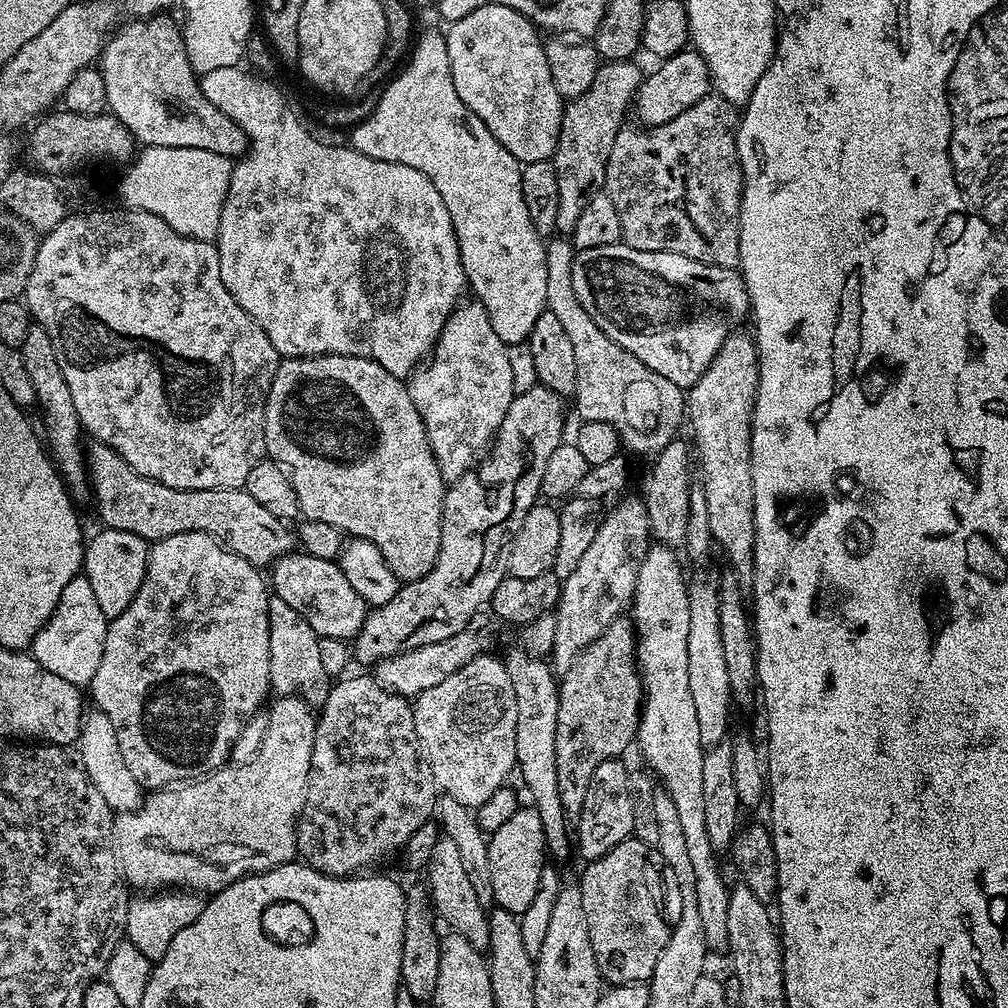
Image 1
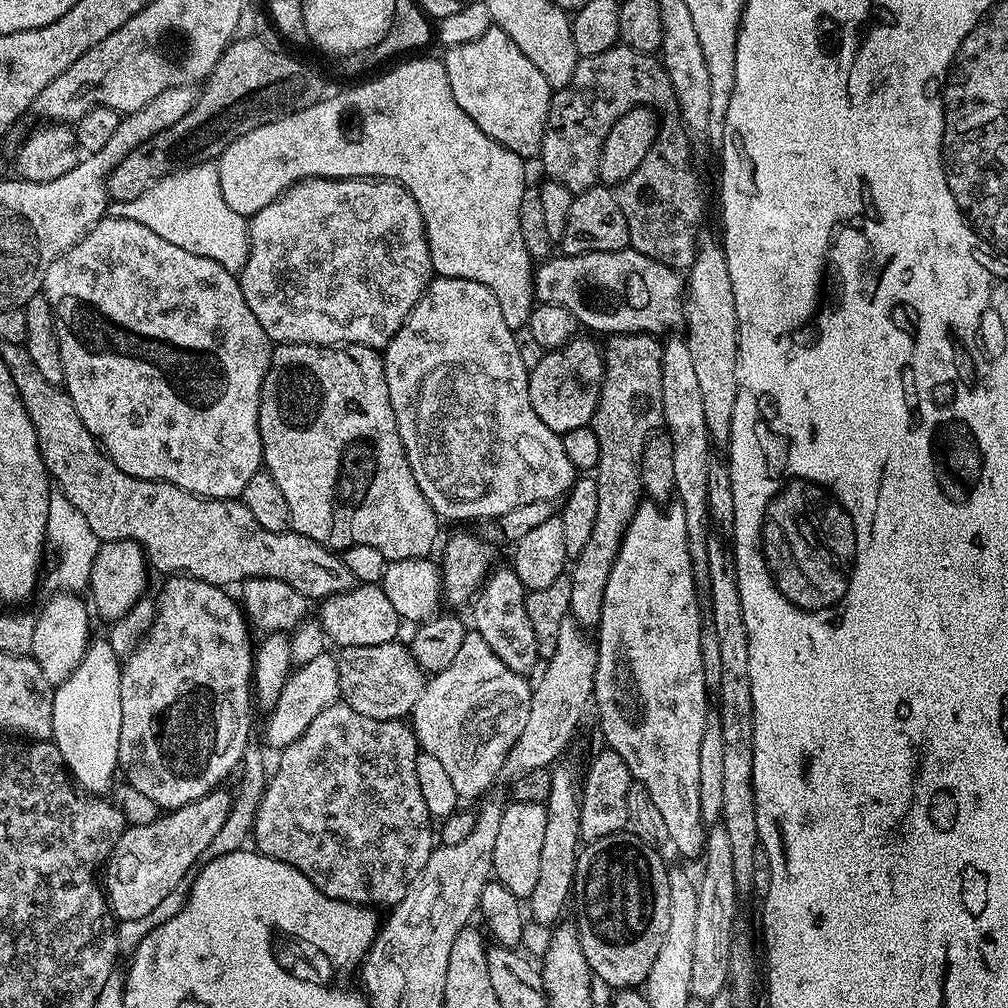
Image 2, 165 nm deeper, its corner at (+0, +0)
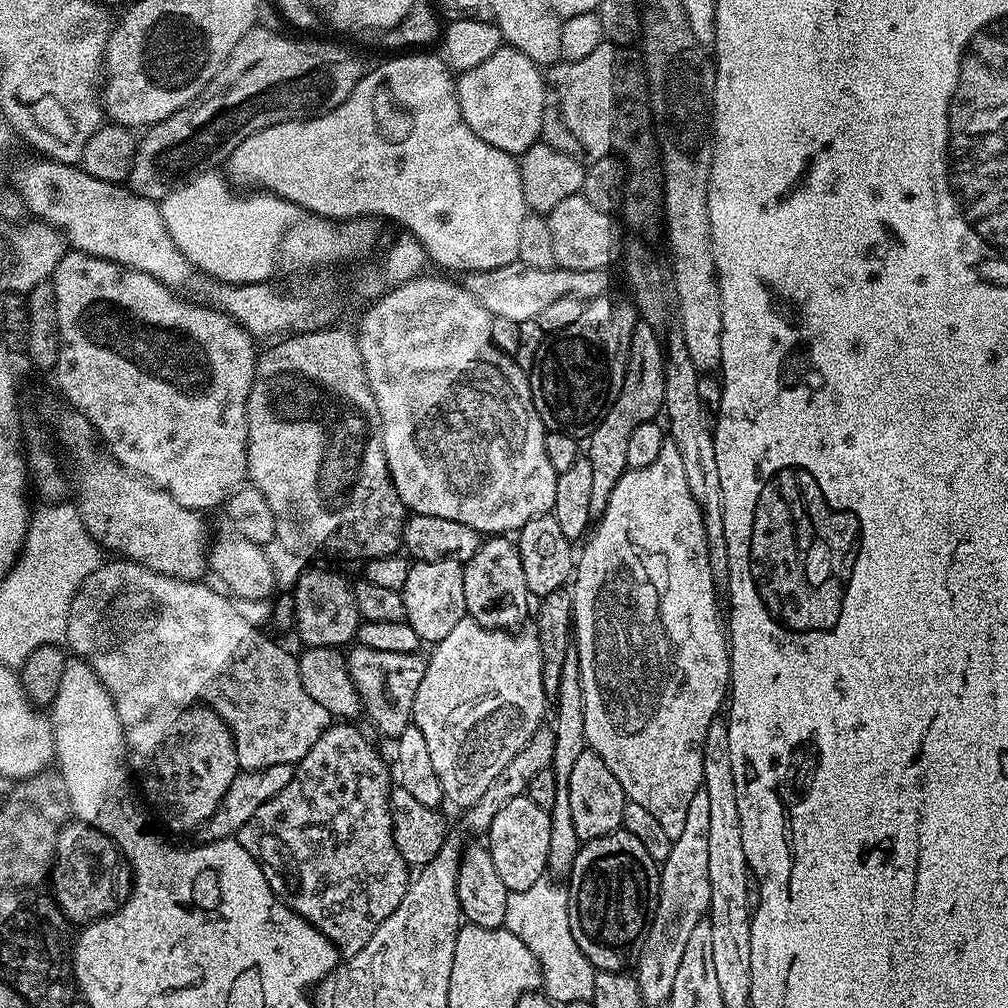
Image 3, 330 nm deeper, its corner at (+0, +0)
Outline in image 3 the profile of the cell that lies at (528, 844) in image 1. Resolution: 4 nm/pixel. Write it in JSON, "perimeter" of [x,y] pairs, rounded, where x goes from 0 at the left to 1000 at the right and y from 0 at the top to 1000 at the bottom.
{"perimeter":[[[523,788],[506,792],[506,796],[502,796],[502,800],[494,804],[494,808],[490,808],[490,815],[486,815],[482,826],[482,840],[505,885],[530,879],[530,875],[541,872],[544,865],[546,807],[538,804],[538,800],[533,800]]]}

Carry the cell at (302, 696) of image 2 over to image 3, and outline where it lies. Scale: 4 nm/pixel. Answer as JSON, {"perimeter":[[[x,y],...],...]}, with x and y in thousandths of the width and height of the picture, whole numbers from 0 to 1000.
{"perimeter":[[[111,554],[111,557],[100,559],[97,565],[93,565],[93,569],[89,569],[89,573],[85,573],[85,577],[81,577],[81,581],[73,589],[73,597],[69,597],[69,609],[67,610],[67,634],[65,636],[66,642],[69,644],[71,642],[70,650],[72,652],[83,655],[89,662],[93,665],[93,669],[97,669],[97,673],[101,677],[101,681],[105,681],[105,685],[109,688],[109,692],[113,696],[113,704],[117,704],[117,712],[120,714],[124,720],[130,720],[141,716],[145,711],[151,709],[152,706],[162,703],[164,699],[167,700],[194,700],[202,699],[207,702],[211,702],[215,708],[219,710],[221,714],[226,717],[226,723],[230,725],[230,731],[234,737],[234,751],[238,757],[238,762],[243,766],[255,766],[261,762],[267,762],[268,760],[276,760],[277,758],[289,758],[293,759],[295,756],[302,751],[304,747],[308,744],[308,740],[312,740],[312,736],[315,736],[315,732],[319,732],[319,728],[325,722],[327,717],[327,711],[323,700],[319,700],[315,696],[312,696],[312,692],[308,692],[308,688],[304,688],[304,685],[300,681],[300,673],[298,672],[298,656],[293,650],[289,651],[284,644],[278,639],[273,639],[268,632],[262,628],[255,620],[244,617],[244,613],[240,613],[240,609],[236,609],[233,598],[222,587],[217,587],[210,583],[209,578],[206,577],[195,577],[192,575],[178,575],[172,571],[162,571],[160,567],[150,567],[149,564],[143,563],[141,560],[135,559],[133,556],[126,554]]]}

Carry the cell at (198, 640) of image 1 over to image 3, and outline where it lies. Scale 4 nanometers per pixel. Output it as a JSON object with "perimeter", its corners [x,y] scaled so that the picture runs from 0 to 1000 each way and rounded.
{"perimeter":[[[179,700],[174,704],[156,704],[141,716],[130,719],[125,726],[127,761],[147,789],[146,797],[159,805],[159,810],[175,825],[190,825],[206,816],[218,793],[232,776],[238,757],[234,751],[234,737],[226,717],[211,702]]]}

